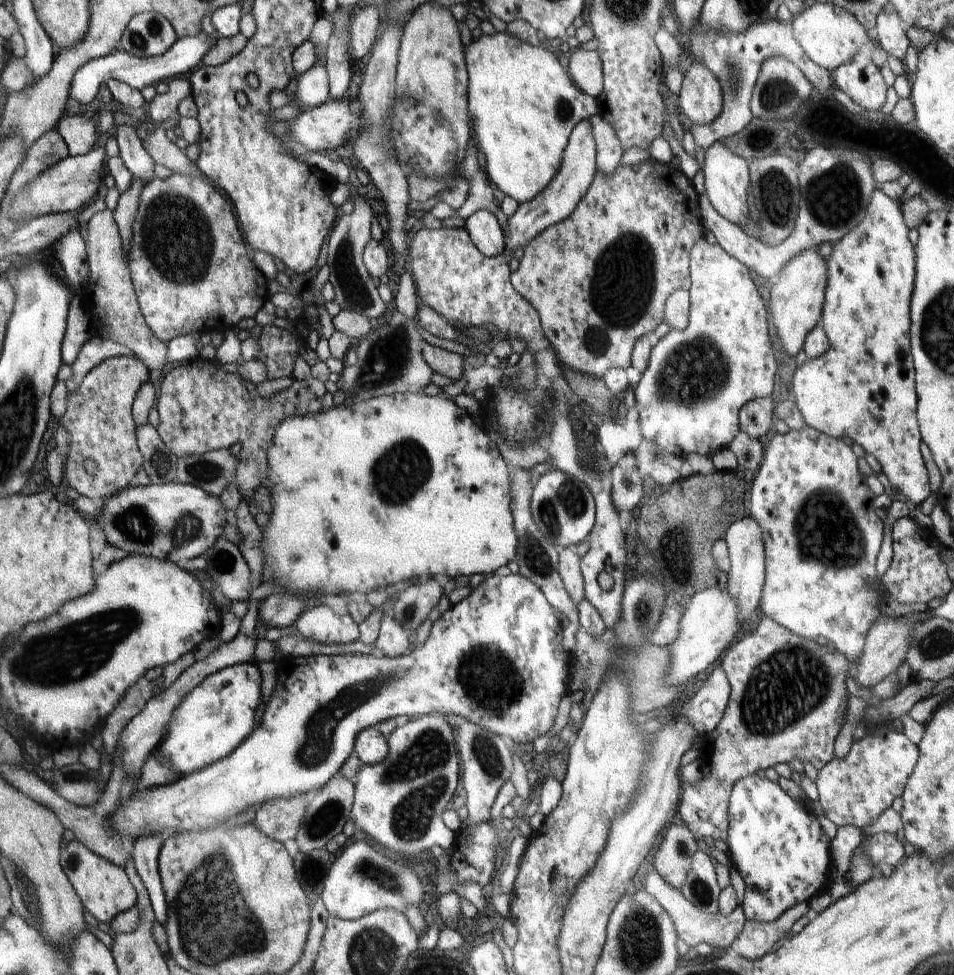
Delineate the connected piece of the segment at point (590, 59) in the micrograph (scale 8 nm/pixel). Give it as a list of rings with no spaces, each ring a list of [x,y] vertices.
[[[573,50],[568,64],[569,75],[586,94],[597,97],[603,89],[603,72],[600,56],[595,50]]]

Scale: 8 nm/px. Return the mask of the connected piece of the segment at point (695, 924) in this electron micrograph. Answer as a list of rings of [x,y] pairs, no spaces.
[[[655,869],[644,876],[642,888],[660,903],[660,906],[673,920],[677,935],[690,946],[692,951],[695,946],[702,943],[714,946],[714,948],[730,949],[731,944],[740,936],[744,923],[747,921],[740,904],[728,916],[721,915],[719,912],[716,914],[702,912],[689,900],[686,900],[679,890],[670,886]]]

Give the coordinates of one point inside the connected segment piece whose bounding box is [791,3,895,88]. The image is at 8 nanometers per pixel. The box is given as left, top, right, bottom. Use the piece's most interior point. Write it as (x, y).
(830, 36)

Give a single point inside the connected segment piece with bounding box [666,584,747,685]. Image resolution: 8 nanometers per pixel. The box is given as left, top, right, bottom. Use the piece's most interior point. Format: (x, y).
(710, 624)

